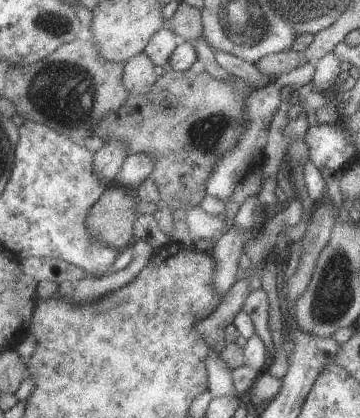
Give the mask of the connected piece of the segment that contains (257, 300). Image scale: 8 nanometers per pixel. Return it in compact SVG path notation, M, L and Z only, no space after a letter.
M262 289L252 291L250 297L244 303L244 309L254 319L256 325L256 334L264 339L264 343L268 345L268 351L271 358L275 358L277 350L275 348L270 326L269 326L269 301L267 293Z

